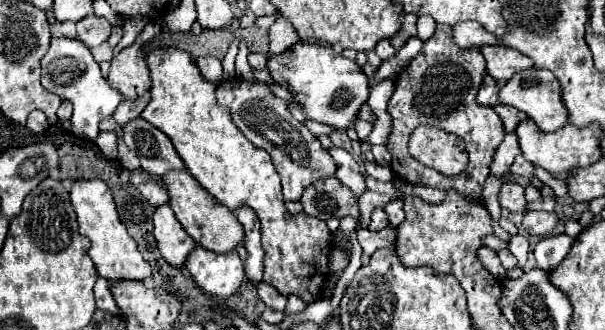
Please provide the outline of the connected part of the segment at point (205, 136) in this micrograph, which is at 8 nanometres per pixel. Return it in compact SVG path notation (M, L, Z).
M156 47L146 53L152 77L150 103L142 111L142 119L158 127L170 137L190 175L228 209L248 205L260 219L260 235L264 249L262 281L276 287L282 295L298 295L306 303L322 299L322 285L328 275L328 255L332 251L330 229L316 217L290 215L284 207L280 177L272 165L272 157L254 147L240 133L230 113L216 103L216 85L202 77L188 51L176 47Z

